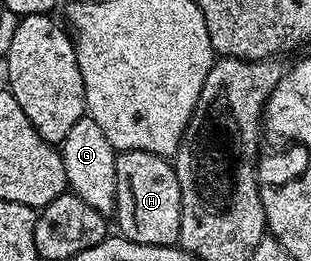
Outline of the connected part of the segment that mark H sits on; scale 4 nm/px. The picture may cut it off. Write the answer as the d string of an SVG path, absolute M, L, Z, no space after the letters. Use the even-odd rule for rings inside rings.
M127 149L116 156L117 232L141 245L178 245L180 235L180 183L173 164L165 157L148 151Z

